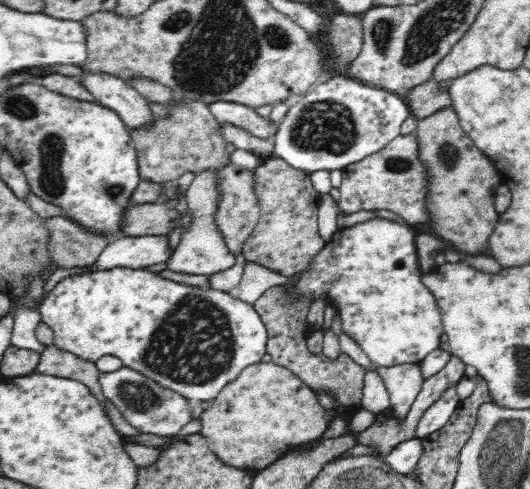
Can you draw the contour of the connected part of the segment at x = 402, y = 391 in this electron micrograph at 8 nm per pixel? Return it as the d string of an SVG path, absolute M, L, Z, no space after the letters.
M404 363L404 365L396 365L390 369L378 369L384 377L384 383L388 387L390 393L390 403L392 403L392 417L398 423L404 423L406 413L410 411L412 403L416 401L420 387L424 385L422 379L422 371L420 365L412 365L412 363Z

